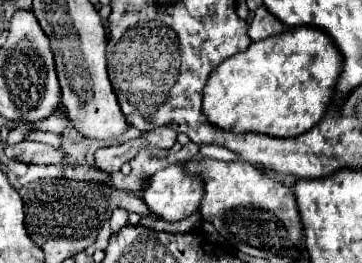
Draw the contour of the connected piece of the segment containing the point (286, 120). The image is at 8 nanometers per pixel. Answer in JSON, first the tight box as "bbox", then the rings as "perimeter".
{"bbox":[202,27,342,139],"perimeter":[[[310,27],[288,29],[282,35],[256,41],[244,53],[220,63],[204,85],[202,113],[210,125],[222,131],[262,133],[280,139],[298,137],[326,113],[340,71],[342,55],[326,33]]]}

